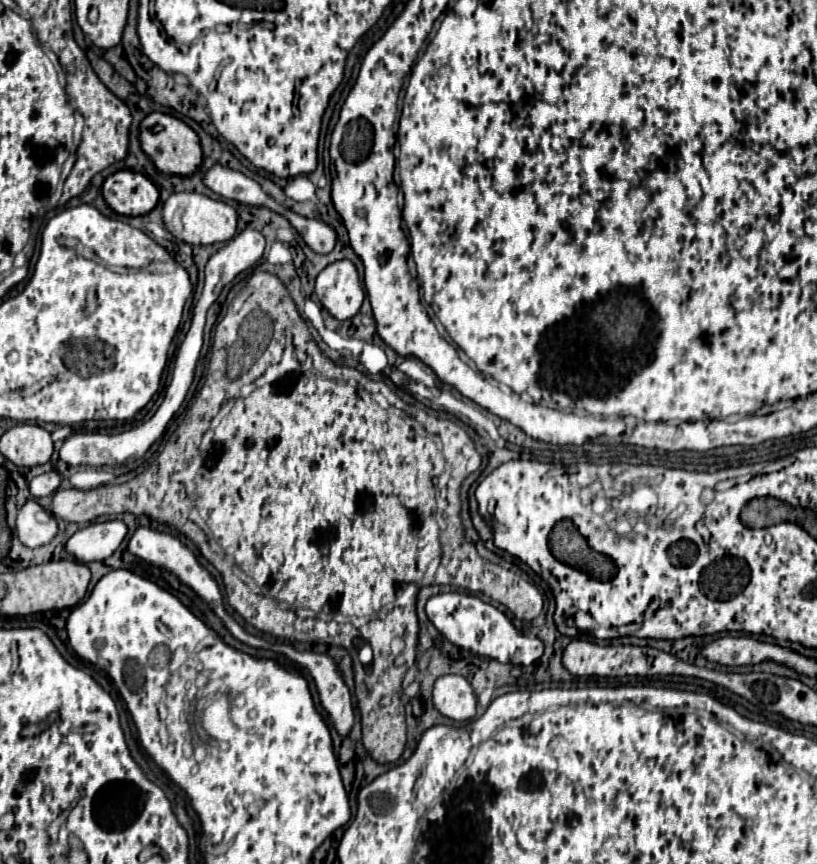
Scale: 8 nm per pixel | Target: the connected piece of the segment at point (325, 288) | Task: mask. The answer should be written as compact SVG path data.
M350 260L328 264L316 278L316 296L336 320L356 316L364 300L356 266Z

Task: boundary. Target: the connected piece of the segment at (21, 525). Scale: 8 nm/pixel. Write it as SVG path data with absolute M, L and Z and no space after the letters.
M28 500L16 518L18 540L28 548L38 548L48 544L58 532L58 524L52 514L48 514L36 500Z

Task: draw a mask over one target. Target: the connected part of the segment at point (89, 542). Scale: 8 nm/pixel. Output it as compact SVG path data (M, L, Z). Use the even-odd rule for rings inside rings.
M106 520L80 528L66 542L66 552L78 562L102 562L116 552L126 538L126 524L122 520Z

